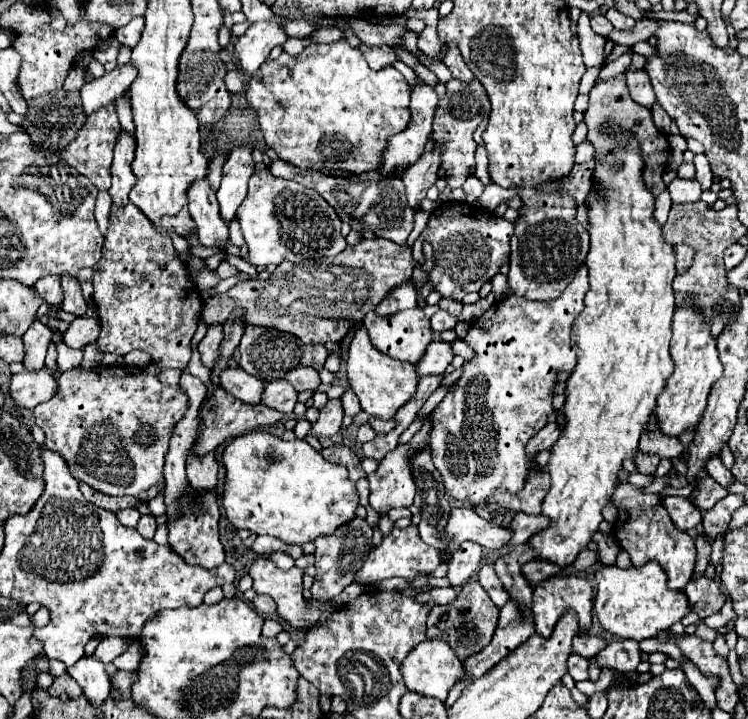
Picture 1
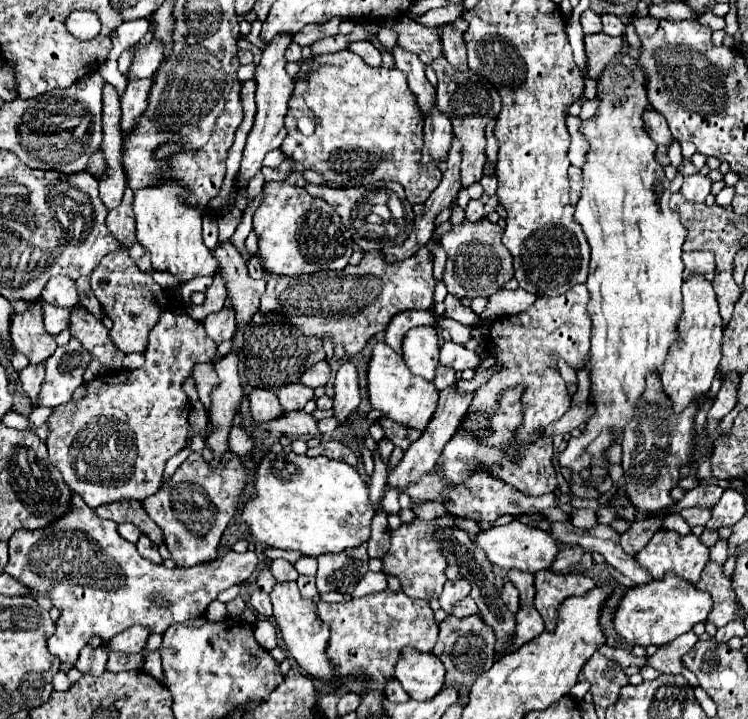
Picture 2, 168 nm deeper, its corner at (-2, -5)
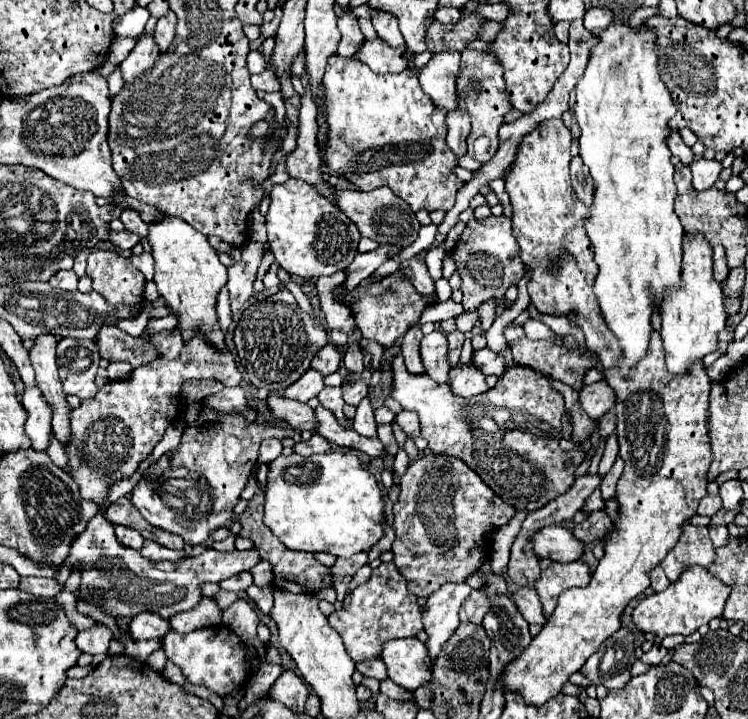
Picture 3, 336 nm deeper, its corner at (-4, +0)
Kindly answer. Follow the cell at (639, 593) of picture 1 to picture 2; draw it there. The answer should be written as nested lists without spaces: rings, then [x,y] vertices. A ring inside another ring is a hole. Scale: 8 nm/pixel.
[[[668,572],[664,580],[654,580],[648,586],[636,586],[624,594],[614,616],[614,628],[628,644],[664,646],[676,636],[692,630],[694,624],[706,622],[710,610],[712,598],[708,592],[702,592],[696,584]]]

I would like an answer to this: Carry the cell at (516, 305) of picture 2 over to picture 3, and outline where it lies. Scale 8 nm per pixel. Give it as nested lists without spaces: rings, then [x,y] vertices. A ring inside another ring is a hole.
[[[528,305],[526,311],[528,311],[528,315],[530,315],[532,319],[538,319],[538,321],[546,323],[554,333],[558,333],[558,335],[566,335],[566,333],[568,333],[568,335],[574,335],[580,345],[584,343],[582,331],[576,329],[576,327],[570,327],[570,323],[568,323],[566,317],[550,317],[550,315],[546,315],[546,313],[538,313],[538,309],[534,309],[532,305]]]

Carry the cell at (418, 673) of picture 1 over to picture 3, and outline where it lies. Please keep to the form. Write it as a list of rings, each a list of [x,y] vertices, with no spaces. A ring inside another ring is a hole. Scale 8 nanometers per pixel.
[[[416,637],[384,643],[382,661],[390,679],[408,691],[430,683],[432,661],[426,657],[426,645]]]

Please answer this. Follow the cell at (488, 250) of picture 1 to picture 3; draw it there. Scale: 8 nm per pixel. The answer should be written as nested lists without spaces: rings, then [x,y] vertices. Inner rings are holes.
[[[488,217],[484,221],[472,219],[466,223],[450,257],[460,273],[464,293],[462,305],[466,311],[476,309],[482,301],[490,297],[502,297],[510,285],[516,285],[524,277],[524,265],[520,261],[520,247],[512,235],[512,223],[508,217]]]

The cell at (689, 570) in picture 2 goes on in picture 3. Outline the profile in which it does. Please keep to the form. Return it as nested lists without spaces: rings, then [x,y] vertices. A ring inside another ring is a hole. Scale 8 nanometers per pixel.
[[[686,523],[682,525],[682,535],[678,543],[668,551],[660,567],[664,569],[670,581],[676,581],[682,569],[692,565],[708,569],[712,561],[714,561],[714,547],[708,537],[708,527],[696,527]]]

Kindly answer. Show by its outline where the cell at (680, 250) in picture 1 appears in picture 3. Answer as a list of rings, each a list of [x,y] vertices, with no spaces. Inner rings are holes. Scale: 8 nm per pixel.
[[[714,247],[714,279],[720,283],[728,275],[726,267],[726,255],[722,247]]]

